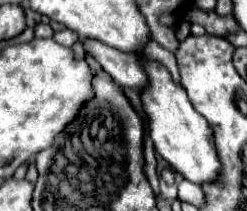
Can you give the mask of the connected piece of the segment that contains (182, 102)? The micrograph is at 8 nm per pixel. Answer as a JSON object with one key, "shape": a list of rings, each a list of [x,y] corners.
{"shape":[[[145,62],[145,70],[149,72],[149,86],[141,92],[143,110],[149,116],[149,134],[155,144],[155,150],[189,182],[205,184],[217,178],[217,170],[221,170],[221,160],[217,160],[217,148],[213,146],[213,132],[209,130],[207,120],[197,114],[187,98],[187,92],[173,84],[169,72],[161,64]]]}

